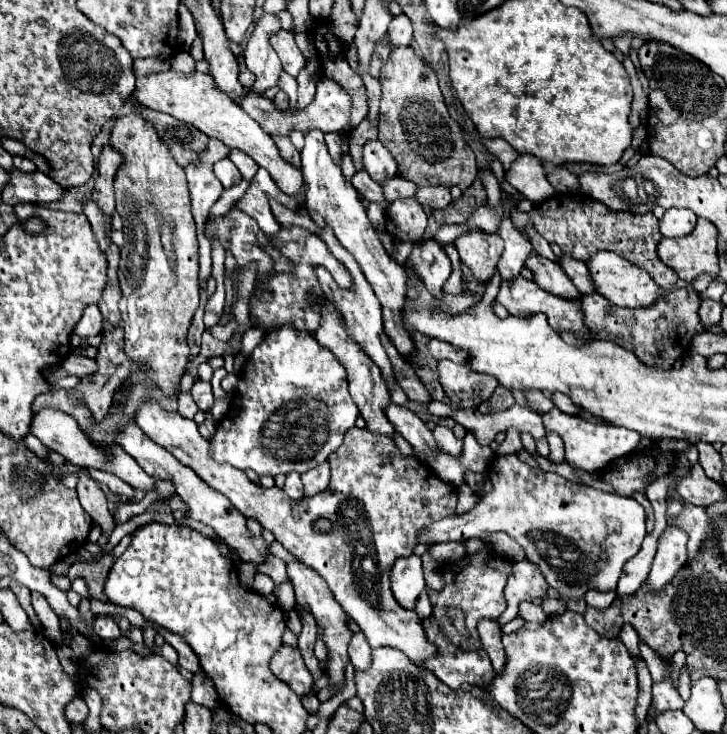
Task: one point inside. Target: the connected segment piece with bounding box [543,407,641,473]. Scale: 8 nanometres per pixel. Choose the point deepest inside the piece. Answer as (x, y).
(590, 445)

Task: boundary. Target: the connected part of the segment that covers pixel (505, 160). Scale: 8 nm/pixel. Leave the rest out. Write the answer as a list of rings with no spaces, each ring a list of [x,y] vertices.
[[[481,137],[481,143],[485,145],[485,149],[489,151],[489,153],[493,153],[495,157],[499,157],[501,159],[501,163],[503,163],[503,167],[505,167],[505,171],[509,169],[509,165],[513,163],[513,159],[519,155],[505,139],[501,139],[501,137],[493,137],[493,139],[487,139],[487,137]]]

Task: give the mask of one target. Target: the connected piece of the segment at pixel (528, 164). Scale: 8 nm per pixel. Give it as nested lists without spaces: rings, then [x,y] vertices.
[[[519,155],[511,169],[505,173],[505,179],[527,199],[539,203],[551,197],[555,191],[549,185],[543,169],[543,161],[537,161],[535,155]]]

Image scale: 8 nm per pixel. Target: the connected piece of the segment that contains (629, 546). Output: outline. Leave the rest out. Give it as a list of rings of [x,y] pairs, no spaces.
[[[517,455],[493,457],[487,475],[493,483],[493,491],[481,495],[479,503],[469,513],[451,515],[437,523],[431,523],[425,531],[421,531],[421,535],[417,535],[421,545],[449,543],[449,541],[463,543],[473,537],[481,539],[485,535],[503,531],[523,547],[527,559],[541,569],[545,581],[549,583],[549,587],[553,587],[559,593],[559,601],[563,601],[565,605],[573,599],[585,597],[589,589],[601,593],[617,589],[617,581],[623,565],[639,553],[641,543],[645,539],[645,509],[633,497],[605,493],[589,485],[571,483],[557,473],[545,473],[541,469],[529,467],[527,463],[519,461]]]

